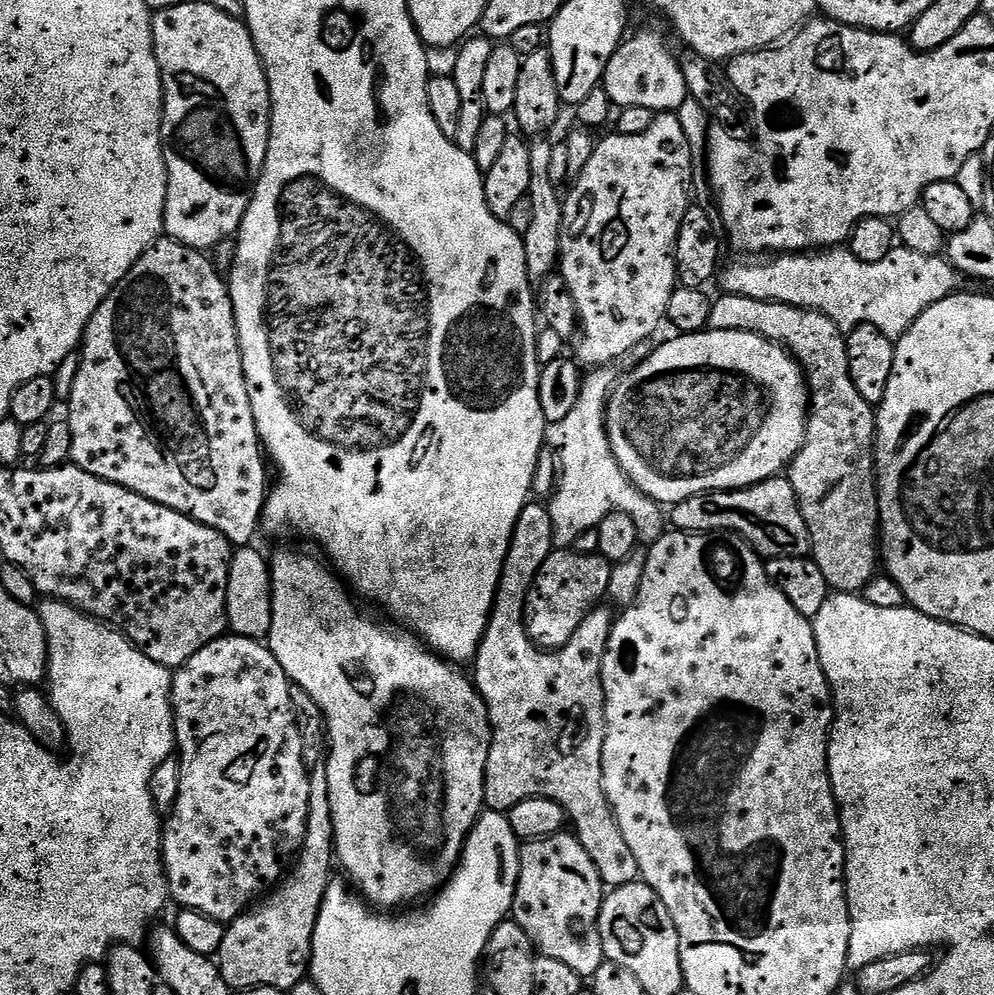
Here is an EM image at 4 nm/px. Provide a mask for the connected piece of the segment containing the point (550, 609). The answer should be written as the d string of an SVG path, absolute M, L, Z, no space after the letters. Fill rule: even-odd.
M553 550L546 558L546 562L542 562L536 580L528 590L526 627L531 640L545 650L567 646L570 638L574 638L574 630L578 630L578 626L582 626L589 612L603 601L600 599L607 594L608 587L612 584L612 568L613 565L599 554L591 556L590 554L578 554L574 550Z

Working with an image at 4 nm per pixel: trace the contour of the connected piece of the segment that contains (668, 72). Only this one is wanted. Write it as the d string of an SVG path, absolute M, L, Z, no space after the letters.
M648 28L637 36L629 35L620 45L620 49L610 58L602 86L617 109L630 106L646 106L653 114L676 112L689 99L688 83L679 59L672 57L664 36Z

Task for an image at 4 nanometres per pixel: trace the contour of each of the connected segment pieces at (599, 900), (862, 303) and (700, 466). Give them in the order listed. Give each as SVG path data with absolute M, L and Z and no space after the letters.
M567 831L559 832L545 840L530 840L520 850L520 873L516 883L516 897L512 903L511 915L517 924L526 930L533 945L543 955L566 962L585 978L592 977L598 966L605 964L602 938L600 937L600 908L604 905L606 886L582 842Z
M844 246L828 251L805 250L795 254L780 254L769 260L772 260L769 264L736 264L733 268L724 268L718 276L721 289L730 294L742 294L742 298L754 298L758 302L782 302L786 306L821 312L845 334L863 324L869 324L881 331L886 338L897 341L925 310L953 295L958 288L958 273L943 255L918 254L918 250L903 246L893 248L890 254L886 254L886 258L882 258L882 262L862 262L854 258L854 254Z
M705 330L676 334L673 337L673 340L657 346L654 354L650 354L650 358L643 360L637 368L633 368L631 372L625 372L620 378L620 383L613 388L611 398L608 399L606 430L610 438L610 446L614 450L614 458L618 458L618 466L622 466L629 482L643 496L649 496L657 504L675 506L684 500L689 500L692 496L700 496L703 492L731 492L734 488L749 488L751 484L761 484L764 480L779 477L804 445L804 435L808 425L810 407L808 382L799 362L787 348L753 332Z

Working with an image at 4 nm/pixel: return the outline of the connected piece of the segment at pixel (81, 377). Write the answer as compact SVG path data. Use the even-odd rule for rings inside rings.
M171 238L157 240L140 255L130 274L126 274L126 278L122 278L122 282L114 286L114 290L98 306L94 318L90 318L78 349L80 365L77 377L74 378L72 393L66 401L71 463L86 470L86 474L94 474L94 478L114 482L134 494L142 494L142 498L150 498L150 502L158 502L170 510L178 510L192 520L218 530L233 546L248 546L255 541L252 539L255 538L256 531L259 533L262 528L264 501L270 491L270 468L262 451L260 435L254 422L254 410L250 410L250 394L246 386L246 374L242 370L242 350L238 342L238 326L234 318L232 296L228 292L228 282L223 275L220 277L216 273L217 265L204 256L207 255L201 249L179 244Z

